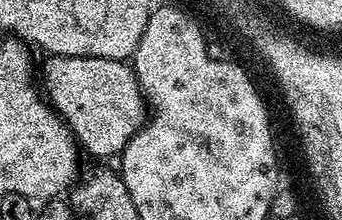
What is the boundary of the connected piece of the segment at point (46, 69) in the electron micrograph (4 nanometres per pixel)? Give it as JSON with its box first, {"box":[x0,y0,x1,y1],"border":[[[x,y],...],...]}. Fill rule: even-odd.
{"box":[40,55,148,157],"border":[[[47,55],[45,59],[40,64],[41,91],[69,126],[81,151],[117,157],[148,120],[148,105],[133,67],[112,58]]]}

